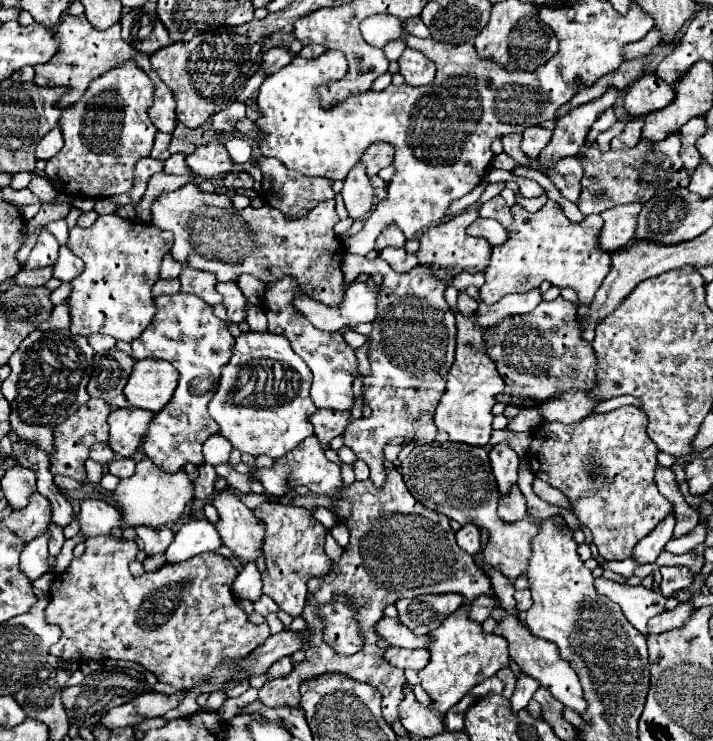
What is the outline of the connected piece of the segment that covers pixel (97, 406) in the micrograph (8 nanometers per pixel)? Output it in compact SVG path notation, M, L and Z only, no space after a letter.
M89 399L77 413L73 413L61 427L55 431L55 455L51 457L51 473L53 475L67 475L77 481L87 483L85 477L85 461L89 459L89 449L95 443L107 441L109 427L107 417L111 413L111 407L101 399Z

